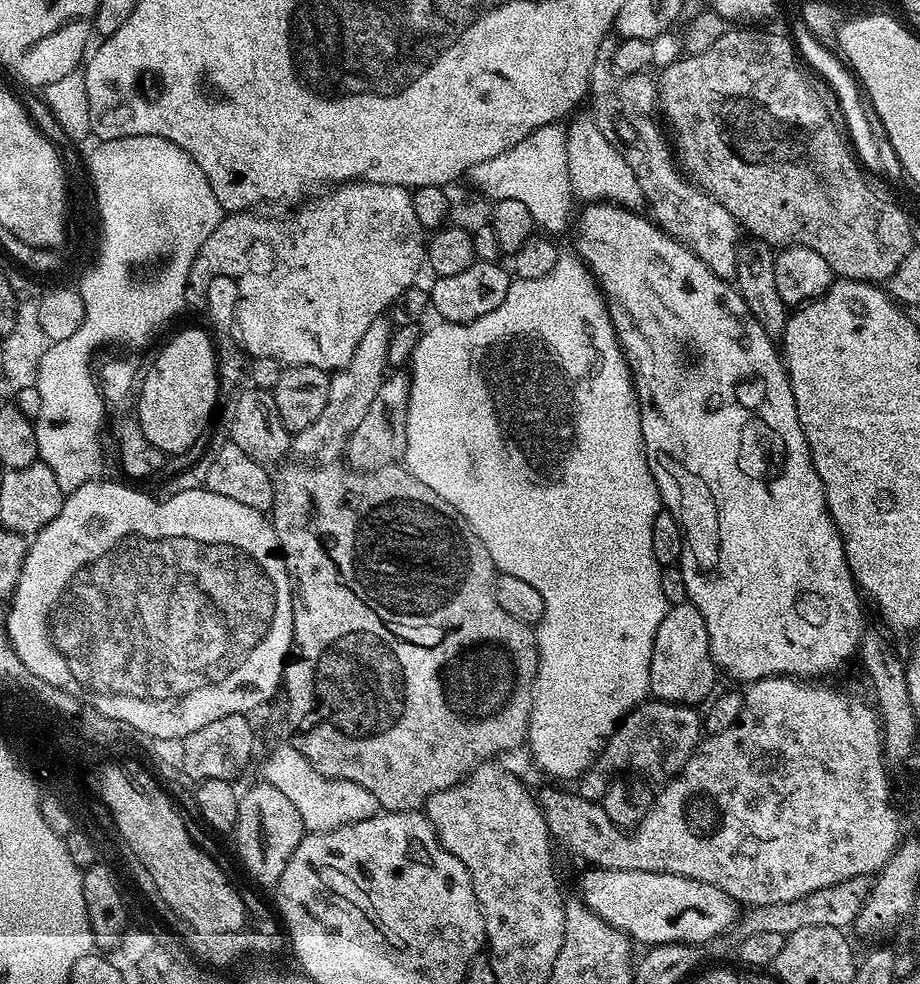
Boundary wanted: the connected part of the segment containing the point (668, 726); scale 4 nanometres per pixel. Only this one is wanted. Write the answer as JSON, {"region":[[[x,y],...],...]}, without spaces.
{"region":[[[655,698],[645,699],[643,704],[633,708],[621,720],[608,737],[600,755],[596,757],[594,766],[579,777],[578,795],[593,802],[603,801],[612,771],[624,774],[631,770],[649,781],[661,779],[660,781],[667,782],[677,776],[688,759],[696,753],[696,747],[702,739],[702,716],[696,712],[699,711],[695,707],[686,704],[671,704]]]}

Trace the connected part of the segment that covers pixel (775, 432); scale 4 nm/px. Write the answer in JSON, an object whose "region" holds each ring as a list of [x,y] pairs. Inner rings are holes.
{"region":[[[592,202],[585,208],[588,209],[581,214],[580,221],[576,224],[576,248],[574,248],[574,252],[575,255],[579,256],[580,259],[588,265],[588,270],[591,272],[593,280],[596,281],[597,289],[602,290],[604,302],[608,310],[608,317],[616,331],[616,341],[620,343],[624,353],[624,361],[628,363],[628,371],[632,378],[632,387],[636,390],[636,402],[640,406],[640,425],[642,426],[642,438],[644,439],[646,458],[648,459],[650,470],[654,474],[654,482],[660,491],[660,499],[663,507],[678,522],[678,526],[684,535],[684,545],[682,546],[682,554],[678,561],[678,567],[681,570],[682,578],[685,582],[685,590],[688,592],[688,600],[698,610],[698,614],[702,614],[702,618],[706,622],[706,634],[708,635],[708,641],[710,642],[712,661],[716,663],[717,669],[719,669],[723,675],[725,672],[726,675],[733,676],[736,680],[744,680],[743,682],[762,680],[764,678],[770,678],[771,676],[791,676],[793,678],[827,677],[824,676],[827,672],[838,671],[851,656],[853,659],[854,653],[857,651],[860,642],[860,633],[862,631],[862,623],[860,624],[861,597],[858,595],[856,582],[852,578],[852,571],[848,569],[848,560],[844,556],[844,543],[840,537],[840,531],[836,529],[836,523],[834,523],[832,515],[828,512],[828,503],[824,497],[824,487],[812,465],[812,455],[808,449],[804,431],[800,428],[800,419],[798,418],[796,403],[794,402],[794,394],[792,393],[792,387],[788,381],[788,369],[784,367],[784,361],[781,353],[778,351],[777,345],[772,338],[767,336],[766,330],[762,328],[754,314],[750,312],[746,302],[740,296],[737,289],[733,287],[729,281],[723,280],[710,265],[699,260],[686,245],[668,235],[659,224],[653,222],[647,215],[644,215],[645,217],[639,216],[641,214],[639,211],[631,208],[622,208],[619,204],[609,204],[607,202]],[[680,472],[692,472],[693,478],[700,480],[700,484],[696,480],[688,480],[684,484],[684,478],[680,475]]]}

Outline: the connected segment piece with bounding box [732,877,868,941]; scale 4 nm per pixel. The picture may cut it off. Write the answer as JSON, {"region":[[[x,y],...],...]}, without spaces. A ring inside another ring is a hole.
{"region":[[[863,877],[848,879],[844,883],[836,883],[832,887],[816,890],[808,894],[806,898],[798,898],[793,902],[774,903],[770,906],[751,907],[739,917],[733,927],[733,934],[736,934],[737,941],[744,940],[753,934],[776,933],[787,936],[796,933],[798,930],[806,929],[809,926],[834,926],[844,930],[846,926],[851,927],[861,906],[867,897],[868,884]]]}

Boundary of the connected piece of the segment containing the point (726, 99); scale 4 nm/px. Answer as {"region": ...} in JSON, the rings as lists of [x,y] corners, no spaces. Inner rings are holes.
{"region":[[[736,26],[733,30],[726,30],[722,34],[722,38],[718,38],[718,42],[714,42],[714,46],[710,46],[710,50],[702,50],[695,54],[684,54],[670,65],[666,65],[658,76],[658,108],[664,116],[668,119],[668,124],[672,127],[671,139],[674,141],[674,156],[678,161],[679,167],[682,169],[685,176],[692,181],[693,184],[698,184],[700,189],[706,193],[710,198],[714,198],[722,206],[726,206],[726,210],[730,210],[730,214],[735,218],[737,225],[749,237],[764,241],[768,245],[775,246],[777,249],[782,248],[809,248],[814,250],[814,254],[822,254],[822,258],[826,258],[826,262],[830,262],[833,273],[837,277],[845,280],[864,280],[864,188],[869,183],[866,179],[865,173],[862,171],[861,165],[858,163],[857,157],[854,155],[853,149],[850,147],[848,139],[848,129],[844,126],[844,115],[840,113],[840,104],[836,100],[835,94],[832,92],[832,87],[820,76],[817,76],[811,68],[807,67],[799,55],[794,51],[794,44],[787,35],[779,36],[776,32],[751,32],[751,27]]]}

